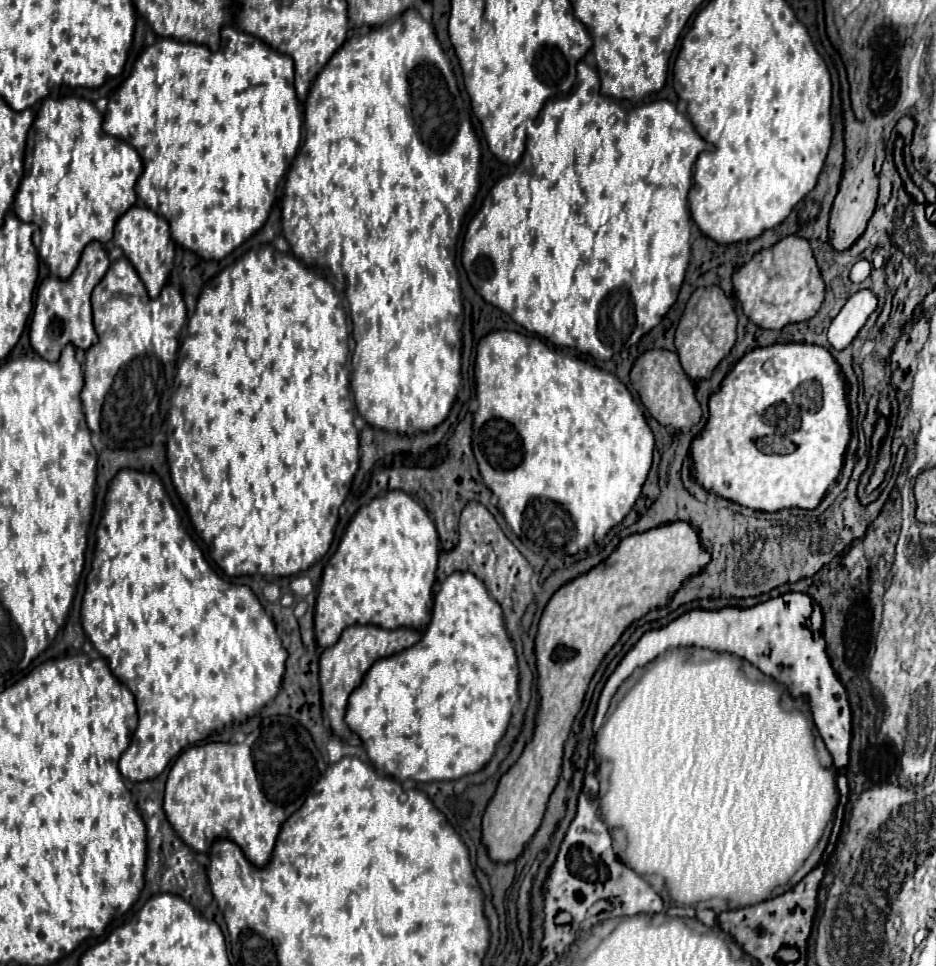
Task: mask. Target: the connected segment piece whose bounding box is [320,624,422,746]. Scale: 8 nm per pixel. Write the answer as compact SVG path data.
M354 624L350 628L346 628L340 636L340 640L334 644L334 646L328 646L322 656L320 656L320 686L322 686L322 706L328 714L328 720L330 720L330 726L334 730L336 736L340 738L346 738L350 744L354 746L360 746L360 740L356 734L350 732L350 728L346 726L344 722L344 712L346 712L346 704L348 704L348 696L350 692L362 682L364 674L368 672L368 668L380 660L380 658L386 658L386 656L392 656L392 654L398 654L402 652L404 648L410 648L414 646L418 640L422 638L422 630L416 630L414 628L396 628L396 630L384 630L384 628L378 628L378 626L372 626L372 624L366 624L366 626L360 626L360 624Z

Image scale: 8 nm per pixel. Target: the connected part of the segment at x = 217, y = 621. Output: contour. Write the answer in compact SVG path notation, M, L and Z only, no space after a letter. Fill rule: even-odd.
M124 468L108 484L104 514L102 514L100 524L96 528L96 556L94 556L92 568L90 568L88 576L86 576L86 592L84 592L84 600L82 600L82 626L84 626L84 632L88 634L88 638L92 640L92 644L96 646L96 650L108 660L110 670L114 672L114 676L122 684L126 684L130 688L130 692L134 694L134 698L136 698L138 726L136 726L136 732L132 736L130 748L126 748L126 752L120 756L120 762L118 762L118 768L120 768L122 776L130 778L132 782L156 778L168 766L168 762L174 756L178 756L188 744L200 742L210 732L222 730L226 724L242 722L242 720L258 714L258 710L262 706L266 706L268 702L274 700L274 696L278 694L278 690L282 686L284 662L288 658L288 652L284 650L284 646L282 646L282 642L280 642L280 638L276 634L276 626L274 626L272 618L264 612L264 608L258 602L256 594L248 586L230 584L230 582L222 580L210 568L210 564L204 560L204 554L198 548L198 544L182 528L180 516L178 516L176 508L172 506L172 502L170 502L166 490L164 490L160 478L154 472L140 472L140 470Z

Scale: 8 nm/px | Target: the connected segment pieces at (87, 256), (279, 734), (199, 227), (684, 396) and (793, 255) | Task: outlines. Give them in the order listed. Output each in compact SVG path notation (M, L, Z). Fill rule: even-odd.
M90 242L84 248L82 258L70 278L60 280L56 276L48 276L42 280L42 284L36 292L36 304L34 304L32 322L30 322L30 342L32 342L32 348L44 360L56 362L62 348L68 342L72 342L76 348L86 350L96 340L96 332L92 326L90 294L92 294L94 286L102 280L102 276L106 274L108 268L110 268L110 260L108 260L106 248L100 242Z
M270 716L266 724L272 726L260 728L254 742L192 746L172 764L164 810L178 836L196 852L206 854L216 838L228 838L242 848L252 864L264 866L270 860L280 826L304 804L316 778L320 778L316 766L320 752L310 732L292 716Z
M236 26L222 28L218 50L160 38L144 48L130 76L110 96L102 128L138 150L144 170L136 194L172 224L174 242L206 260L224 258L264 226L278 182L298 152L302 116L294 92L294 62Z
M652 348L638 356L630 370L630 382L636 388L642 404L646 410L662 424L672 426L676 430L690 430L702 416L700 404L694 396L694 382L682 372L682 366L678 362L678 354L662 348Z
M786 236L778 240L774 246L756 252L750 262L738 266L732 274L732 284L734 284L734 296L742 304L744 314L760 328L770 328L770 330L780 330L788 326L790 322L804 322L810 320L820 304L824 302L824 282L820 278L820 270L816 266L816 260L812 256L808 240L800 236Z

